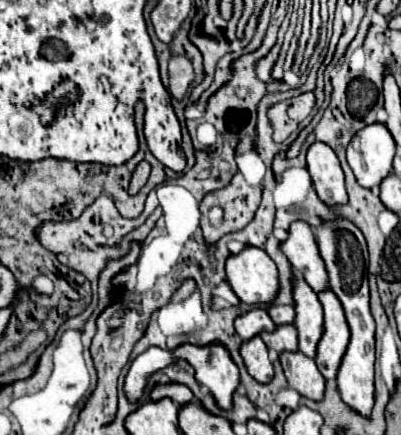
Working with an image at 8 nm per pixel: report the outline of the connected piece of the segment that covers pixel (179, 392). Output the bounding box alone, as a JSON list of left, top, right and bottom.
[150,383,194,405]

